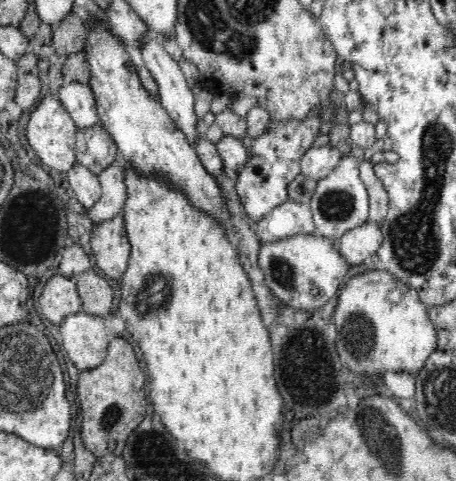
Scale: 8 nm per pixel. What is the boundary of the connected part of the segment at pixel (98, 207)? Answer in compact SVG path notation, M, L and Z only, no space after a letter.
M120 157L114 159L97 177L101 184L101 197L87 211L92 224L101 223L122 213L128 192L124 161Z

